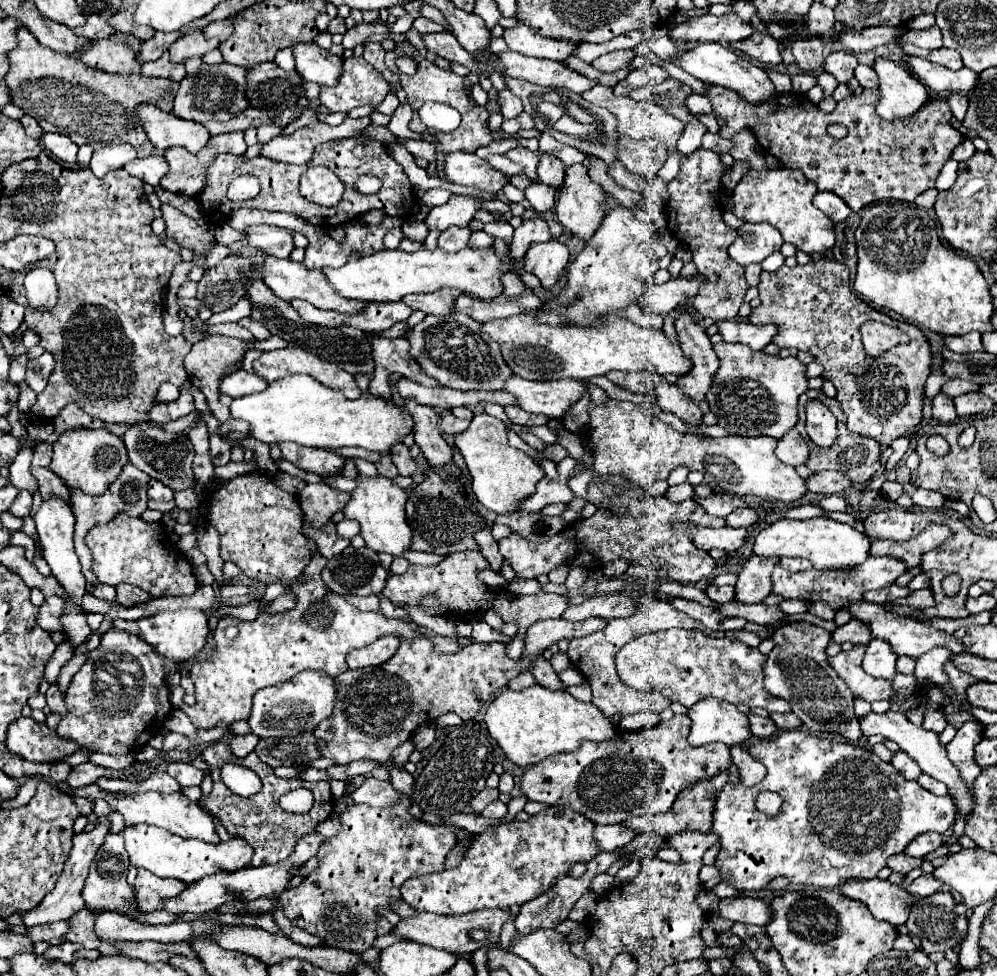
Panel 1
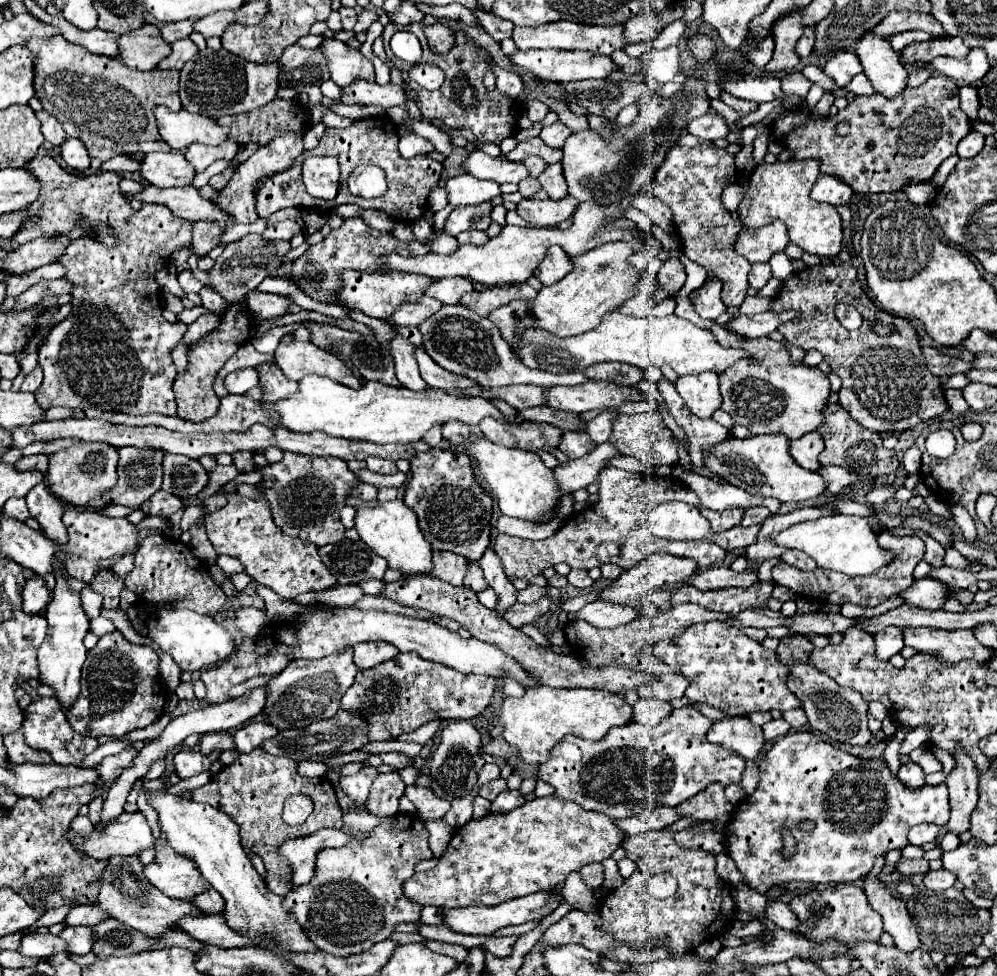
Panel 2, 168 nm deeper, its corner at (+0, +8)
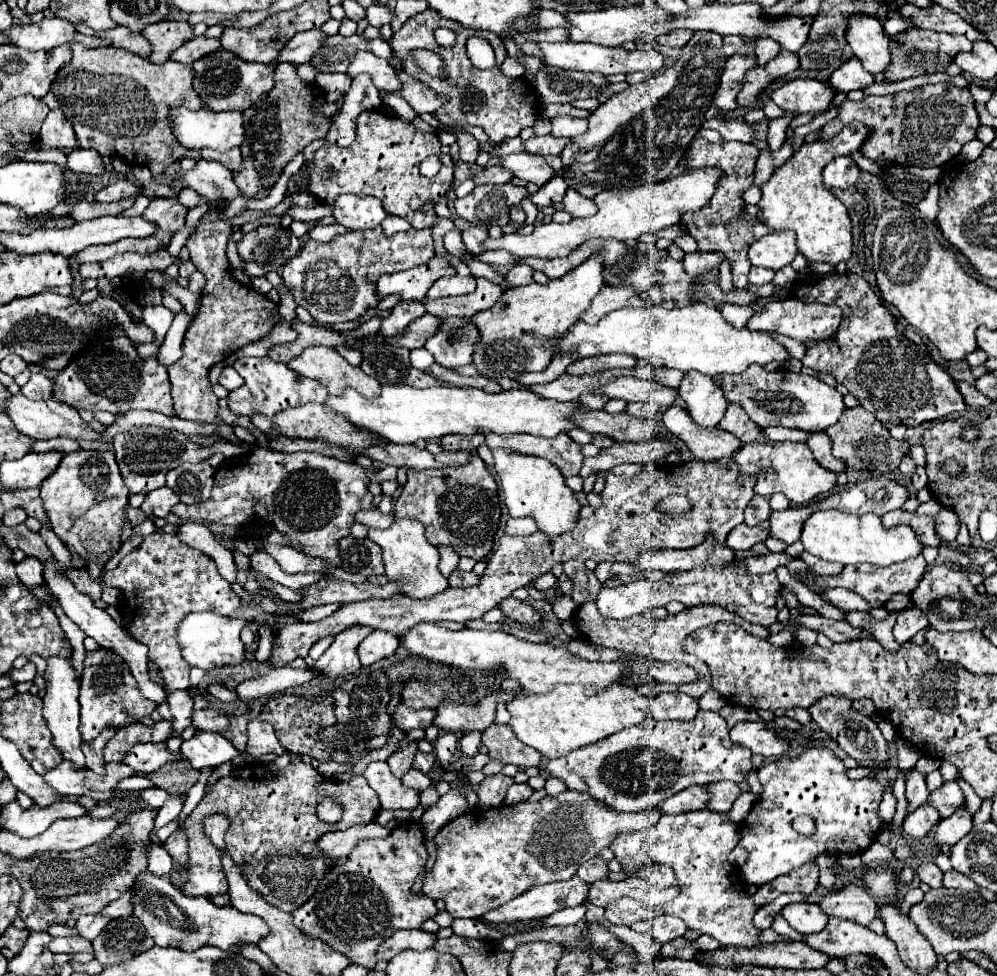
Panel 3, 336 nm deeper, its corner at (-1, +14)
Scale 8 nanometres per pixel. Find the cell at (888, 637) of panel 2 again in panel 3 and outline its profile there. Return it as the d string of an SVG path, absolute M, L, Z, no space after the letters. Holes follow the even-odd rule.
M909 606L901 612L897 612L897 622L895 622L895 628L893 628L893 636L899 644L909 642L919 630L925 630L927 626L929 626L927 616L917 606Z

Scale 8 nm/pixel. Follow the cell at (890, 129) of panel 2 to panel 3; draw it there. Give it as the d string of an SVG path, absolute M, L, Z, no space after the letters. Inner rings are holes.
M949 82L925 84L909 92L889 96L865 96L861 102L845 98L839 106L839 116L823 126L823 140L833 138L851 122L863 122L871 128L871 136L861 148L867 158L907 166L941 166L949 162L967 142L977 138L977 128L981 126L971 92Z

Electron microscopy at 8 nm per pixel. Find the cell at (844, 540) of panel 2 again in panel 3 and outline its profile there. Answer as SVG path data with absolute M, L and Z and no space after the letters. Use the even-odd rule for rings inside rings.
M821 510L819 514L813 514L803 526L801 542L805 550L811 552L813 556L823 558L827 562L839 562L839 564L869 562L877 566L891 566L907 558L915 558L923 550L923 544L917 540L913 528L907 524L883 528L881 518L877 514L855 516L837 510Z

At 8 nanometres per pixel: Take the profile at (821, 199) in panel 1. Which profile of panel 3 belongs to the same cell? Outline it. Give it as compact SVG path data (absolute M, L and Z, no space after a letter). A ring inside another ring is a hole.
M837 156L823 170L823 184L827 188L849 188L857 182L861 170L851 156Z

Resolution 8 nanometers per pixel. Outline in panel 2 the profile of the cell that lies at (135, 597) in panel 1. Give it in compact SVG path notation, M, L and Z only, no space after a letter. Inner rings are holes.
M102 570L96 574L96 578L92 580L90 586L92 586L98 594L102 594L102 596L118 598L120 590L124 588L124 580L109 570Z

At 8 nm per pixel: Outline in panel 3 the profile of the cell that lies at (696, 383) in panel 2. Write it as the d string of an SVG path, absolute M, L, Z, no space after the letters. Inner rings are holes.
M695 370L685 372L685 378L679 386L679 396L685 400L691 418L701 428L715 428L727 412L723 390L715 386L709 376Z

